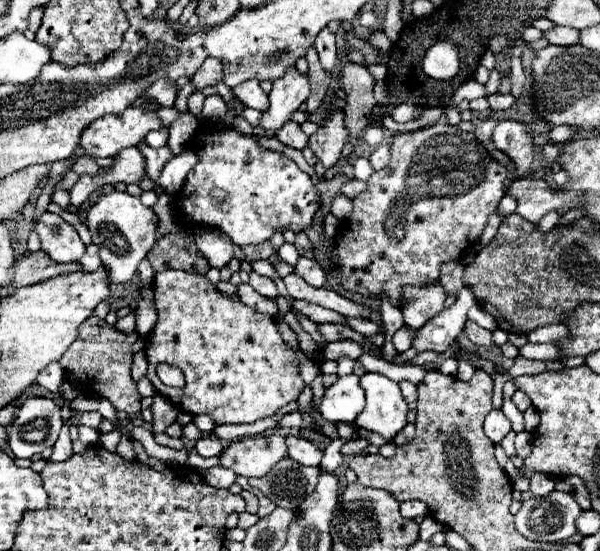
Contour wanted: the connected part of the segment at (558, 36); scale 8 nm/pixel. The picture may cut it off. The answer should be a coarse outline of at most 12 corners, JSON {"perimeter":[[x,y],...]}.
{"perimeter":[[552,27],[544,39],[552,45],[576,45],[578,31]]}

